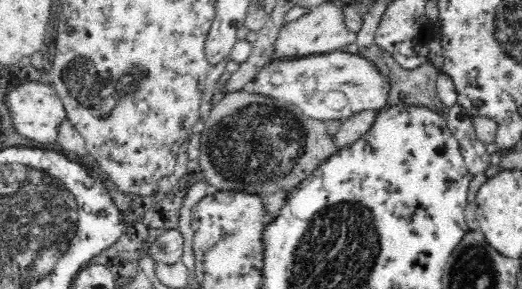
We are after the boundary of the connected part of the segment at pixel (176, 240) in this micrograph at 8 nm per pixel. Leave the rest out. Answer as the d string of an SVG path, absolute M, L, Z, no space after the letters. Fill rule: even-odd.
M167 229L154 233L149 242L151 256L158 263L172 265L181 262L183 236L178 229Z

